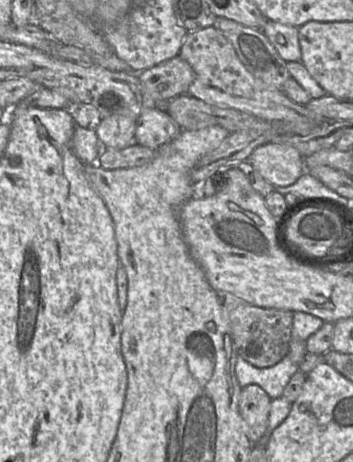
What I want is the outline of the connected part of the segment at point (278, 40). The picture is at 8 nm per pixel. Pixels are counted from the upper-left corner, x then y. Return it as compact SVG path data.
M267 21L262 29L278 54L286 62L301 61L298 28L278 22Z

